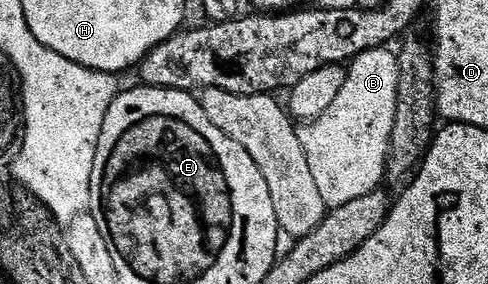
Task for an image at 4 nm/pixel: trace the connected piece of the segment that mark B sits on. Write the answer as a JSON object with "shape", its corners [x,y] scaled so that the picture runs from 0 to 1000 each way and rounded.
{"shape":[[[797,169],[754,176],[736,194],[734,204],[725,204],[721,218],[713,222],[707,292],[703,296],[703,313],[695,324],[695,338],[686,338],[686,366],[678,366],[678,380],[670,380],[670,394],[662,394],[662,408],[654,408],[643,430],[635,430],[615,447],[613,468],[617,479],[617,504],[621,507],[621,535],[629,535],[629,581],[637,588],[637,606],[645,620],[645,651],[654,662],[654,676],[662,690],[662,718],[670,732],[701,725],[703,718],[719,718],[719,704],[736,704],[736,690],[752,690],[762,669],[775,665],[775,658],[791,637],[789,585],[797,570],[801,458],[809,451],[809,366],[814,363],[816,338],[818,225],[814,222],[811,187]]]}

